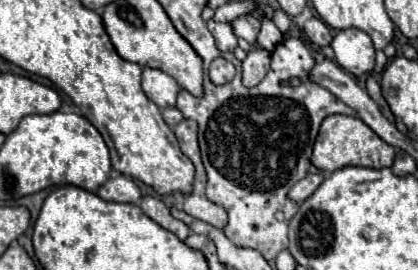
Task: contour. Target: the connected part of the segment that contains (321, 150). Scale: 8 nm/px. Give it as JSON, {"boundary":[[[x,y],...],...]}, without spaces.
{"boundary":[[[329,115],[323,119],[319,135],[313,145],[313,157],[311,163],[319,171],[337,171],[341,167],[349,165],[361,165],[361,167],[391,167],[395,157],[395,149],[385,143],[373,129],[369,129],[359,117],[347,117],[347,115]]]}

